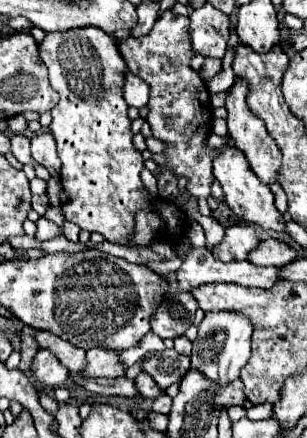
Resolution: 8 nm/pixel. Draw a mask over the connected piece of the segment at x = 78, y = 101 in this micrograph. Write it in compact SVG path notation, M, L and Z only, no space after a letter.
M88 26L86 30L68 30L66 34L58 32L46 34L46 38L38 44L38 48L40 48L40 60L48 68L50 84L60 94L60 102L52 108L50 132L56 140L58 154L62 160L60 184L70 196L70 202L62 204L66 220L78 224L88 232L100 232L108 242L132 246L130 236L134 232L134 218L136 212L144 208L144 210L156 210L160 214L168 238L172 240L182 238L188 224L186 214L182 214L172 202L152 198L140 180L140 172L144 170L144 160L142 154L132 146L132 130L126 114L128 104L122 98L126 64L118 52L114 36L102 34L102 30L94 30Z

